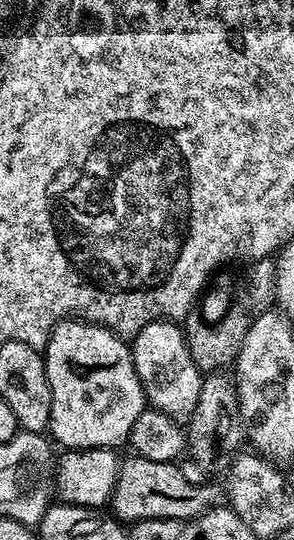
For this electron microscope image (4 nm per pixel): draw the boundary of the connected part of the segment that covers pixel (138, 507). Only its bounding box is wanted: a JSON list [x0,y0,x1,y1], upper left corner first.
[110,454,226,522]

